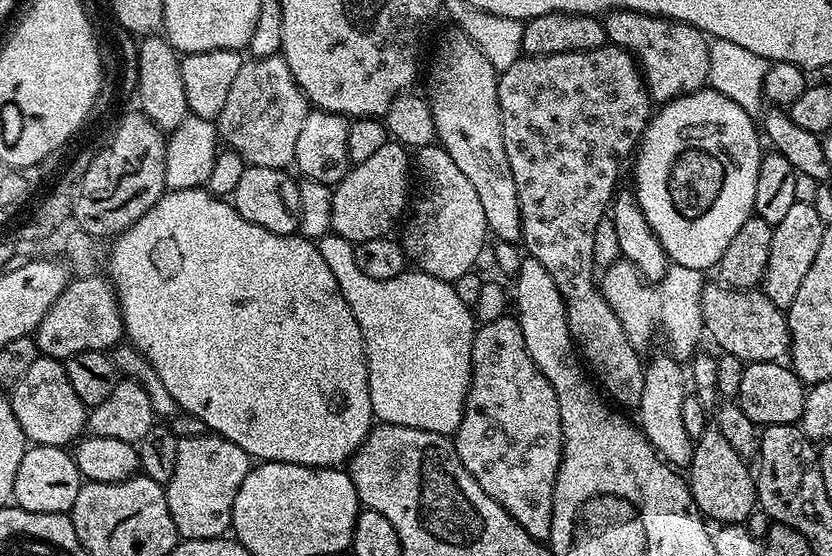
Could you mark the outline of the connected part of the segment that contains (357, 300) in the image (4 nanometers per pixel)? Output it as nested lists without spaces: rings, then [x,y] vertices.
[[[335,234],[322,236],[318,241],[322,262],[326,262],[326,266],[330,266],[330,274],[334,274],[334,282],[338,282],[338,290],[350,306],[350,310],[358,322],[358,330],[362,330],[364,353],[368,359],[368,385],[370,386],[370,406],[372,407],[373,417],[386,424],[414,426],[418,430],[430,430],[434,434],[451,437],[458,430],[458,426],[464,417],[464,403],[472,377],[472,339],[478,327],[477,321],[474,319],[473,309],[468,308],[466,302],[458,299],[458,294],[454,294],[454,286],[451,282],[419,270],[405,270],[394,278],[370,278],[369,275],[362,274],[362,270],[358,270],[358,266],[354,263],[352,246],[352,242]]]

